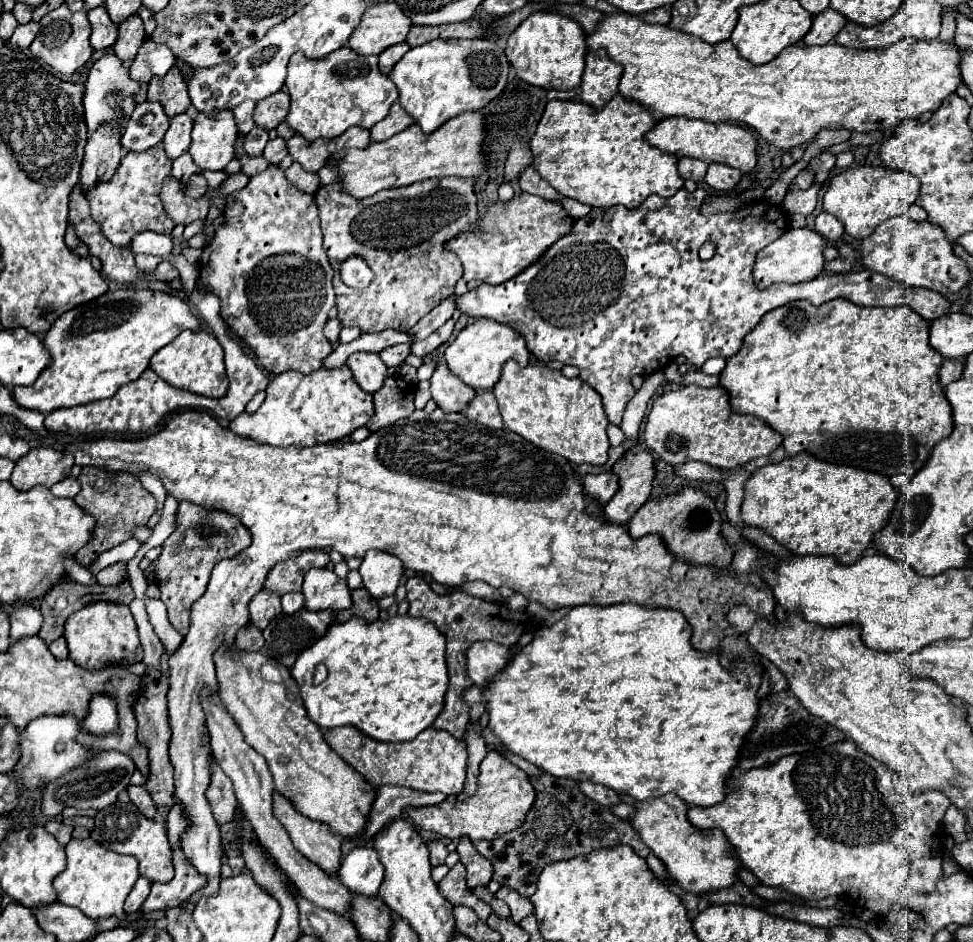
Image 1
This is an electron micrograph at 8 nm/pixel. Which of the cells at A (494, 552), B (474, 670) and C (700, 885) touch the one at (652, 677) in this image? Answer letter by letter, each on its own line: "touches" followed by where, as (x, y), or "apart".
A: touches (654, 608)
B: touches (497, 671)
C: touches (666, 794)

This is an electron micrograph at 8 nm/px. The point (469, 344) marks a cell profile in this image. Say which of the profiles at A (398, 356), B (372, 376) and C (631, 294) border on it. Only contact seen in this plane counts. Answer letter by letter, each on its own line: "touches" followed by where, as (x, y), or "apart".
A: apart
B: apart
C: touches (507, 326)

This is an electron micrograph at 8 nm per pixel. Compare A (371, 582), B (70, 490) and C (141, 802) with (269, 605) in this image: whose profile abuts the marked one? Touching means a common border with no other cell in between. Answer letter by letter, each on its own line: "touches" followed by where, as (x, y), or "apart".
A: apart
B: apart
C: apart

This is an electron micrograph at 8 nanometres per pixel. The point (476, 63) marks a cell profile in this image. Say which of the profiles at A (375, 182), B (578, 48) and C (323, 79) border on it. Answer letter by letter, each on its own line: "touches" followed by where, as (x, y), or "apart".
A: touches (443, 123)
B: touches (506, 57)
C: touches (388, 77)

